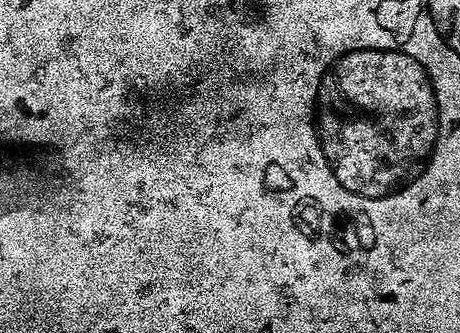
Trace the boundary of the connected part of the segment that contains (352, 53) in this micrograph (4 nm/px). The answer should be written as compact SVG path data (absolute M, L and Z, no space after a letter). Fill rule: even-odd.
M350 46L350 50L338 50L322 66L322 74L318 74L318 86L314 86L314 98L310 98L310 134L314 134L314 146L318 146L330 178L346 194L366 198L366 202L398 198L410 186L418 186L430 174L434 158L438 158L438 142L442 142L442 98L438 98L434 74L428 74L426 62L418 54L410 54L406 46ZM318 118L330 130L330 138L322 146L318 146Z

